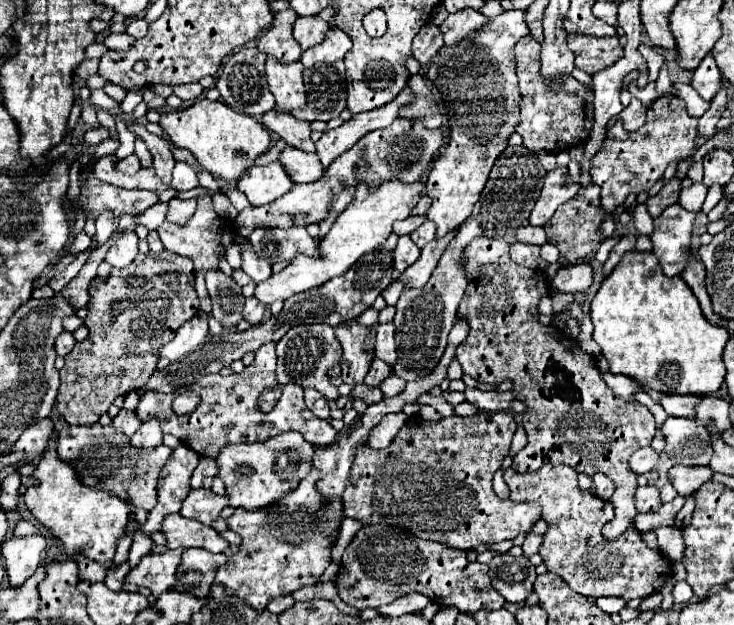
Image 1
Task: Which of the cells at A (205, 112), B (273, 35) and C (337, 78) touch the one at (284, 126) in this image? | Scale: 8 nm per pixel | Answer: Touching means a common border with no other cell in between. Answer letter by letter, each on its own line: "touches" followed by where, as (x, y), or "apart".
A: touches (265, 126)
B: apart
C: touches (299, 118)

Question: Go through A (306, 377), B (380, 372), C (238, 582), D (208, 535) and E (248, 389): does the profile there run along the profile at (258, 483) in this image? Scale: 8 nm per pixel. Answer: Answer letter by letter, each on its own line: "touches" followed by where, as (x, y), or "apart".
A: apart
B: apart
C: touches (277, 500)
D: apart
E: touches (268, 439)

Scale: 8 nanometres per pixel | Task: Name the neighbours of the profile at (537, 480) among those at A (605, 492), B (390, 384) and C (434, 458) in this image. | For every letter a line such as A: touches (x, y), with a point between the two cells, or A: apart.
A: touches (601, 498)
B: apart
C: touches (529, 501)

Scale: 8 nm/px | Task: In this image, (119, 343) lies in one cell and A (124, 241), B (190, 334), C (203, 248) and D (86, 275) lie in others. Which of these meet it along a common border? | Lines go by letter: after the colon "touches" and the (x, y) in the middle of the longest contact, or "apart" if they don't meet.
A: touches (128, 265)
B: touches (175, 333)
C: touches (193, 272)
D: touches (89, 290)

